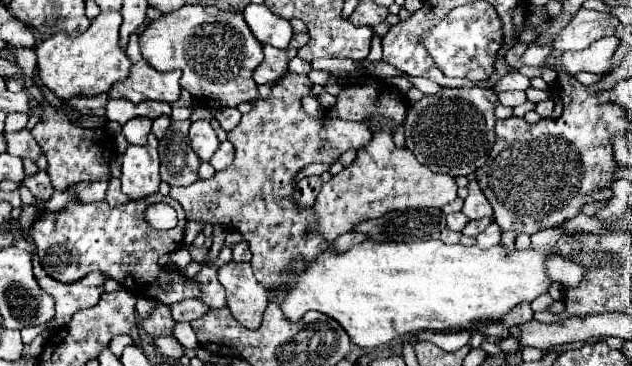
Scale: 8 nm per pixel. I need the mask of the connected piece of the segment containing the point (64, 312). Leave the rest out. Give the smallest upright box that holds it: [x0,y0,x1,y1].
[34,253,106,329]

